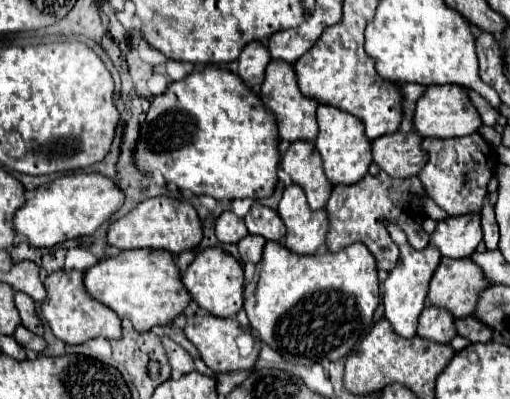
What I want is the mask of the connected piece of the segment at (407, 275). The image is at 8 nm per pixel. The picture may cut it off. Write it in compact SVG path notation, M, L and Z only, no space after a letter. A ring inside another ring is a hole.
M386 224L392 240L398 244L400 248L400 260L396 264L396 268L390 272L388 280L384 282L384 308L386 308L386 318L390 320L392 328L404 336L404 338L412 338L416 334L418 328L418 316L426 306L426 296L428 296L428 284L430 278L434 274L434 270L440 264L442 254L438 252L438 248L428 246L424 250L414 250L404 234L404 230L398 224Z

